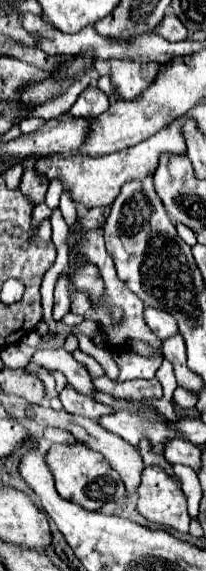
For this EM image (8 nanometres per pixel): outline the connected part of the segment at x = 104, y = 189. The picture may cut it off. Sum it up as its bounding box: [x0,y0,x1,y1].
[34,117,186,209]

